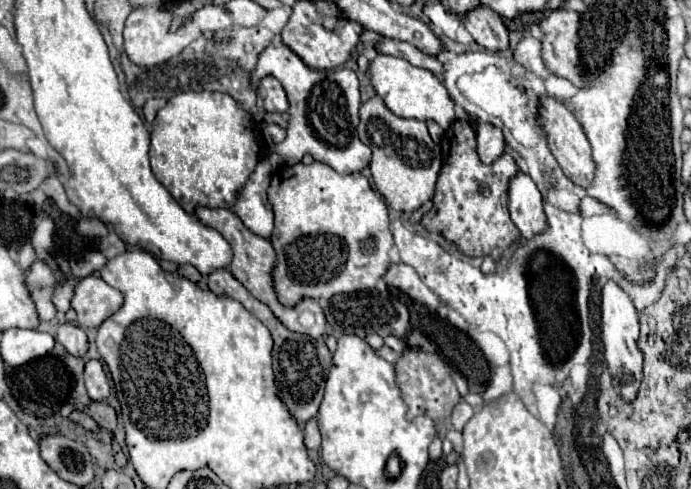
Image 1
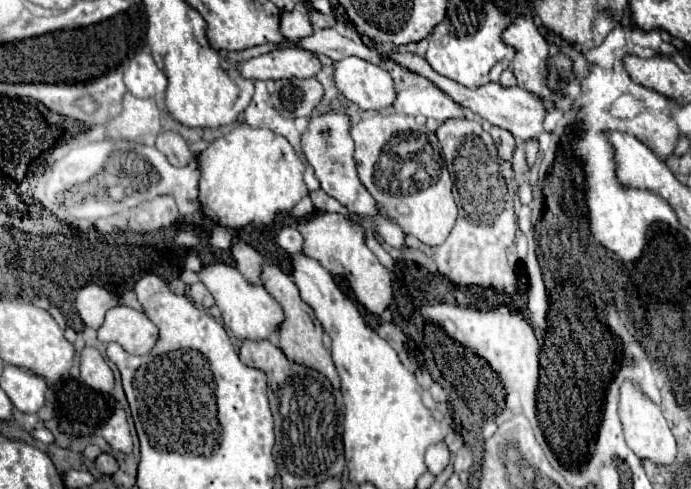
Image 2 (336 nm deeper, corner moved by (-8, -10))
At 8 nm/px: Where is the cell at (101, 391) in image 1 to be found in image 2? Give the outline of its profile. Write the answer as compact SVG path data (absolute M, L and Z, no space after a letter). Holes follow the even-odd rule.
M116 410L110 416L110 420L102 426L102 438L110 444L114 452L122 452L122 454L132 452L134 444L132 444L132 436L130 436L130 428L128 428L124 410Z

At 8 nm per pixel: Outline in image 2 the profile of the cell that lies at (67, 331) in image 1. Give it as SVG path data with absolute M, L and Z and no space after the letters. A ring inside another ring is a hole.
M84 348L82 350L80 376L82 376L84 384L90 386L92 390L110 394L114 388L114 374L96 348Z

